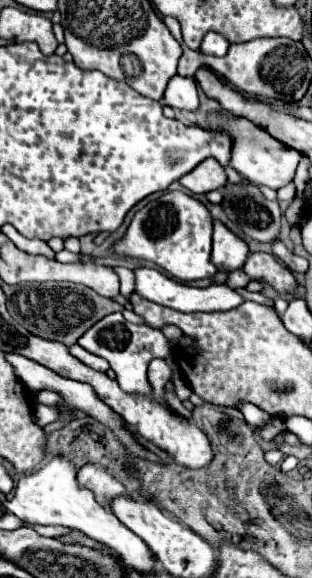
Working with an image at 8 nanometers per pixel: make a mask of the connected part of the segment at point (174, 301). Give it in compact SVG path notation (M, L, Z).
M135 268L133 274L135 274L135 290L133 290L135 294L139 294L139 296L151 300L151 302L163 304L167 308L179 310L179 312L231 310L231 308L237 308L243 302L243 298L225 284L211 284L211 286L205 286L205 288L187 286L187 284L181 284L181 282L175 282L175 280L167 278L163 272L159 272L155 268Z

